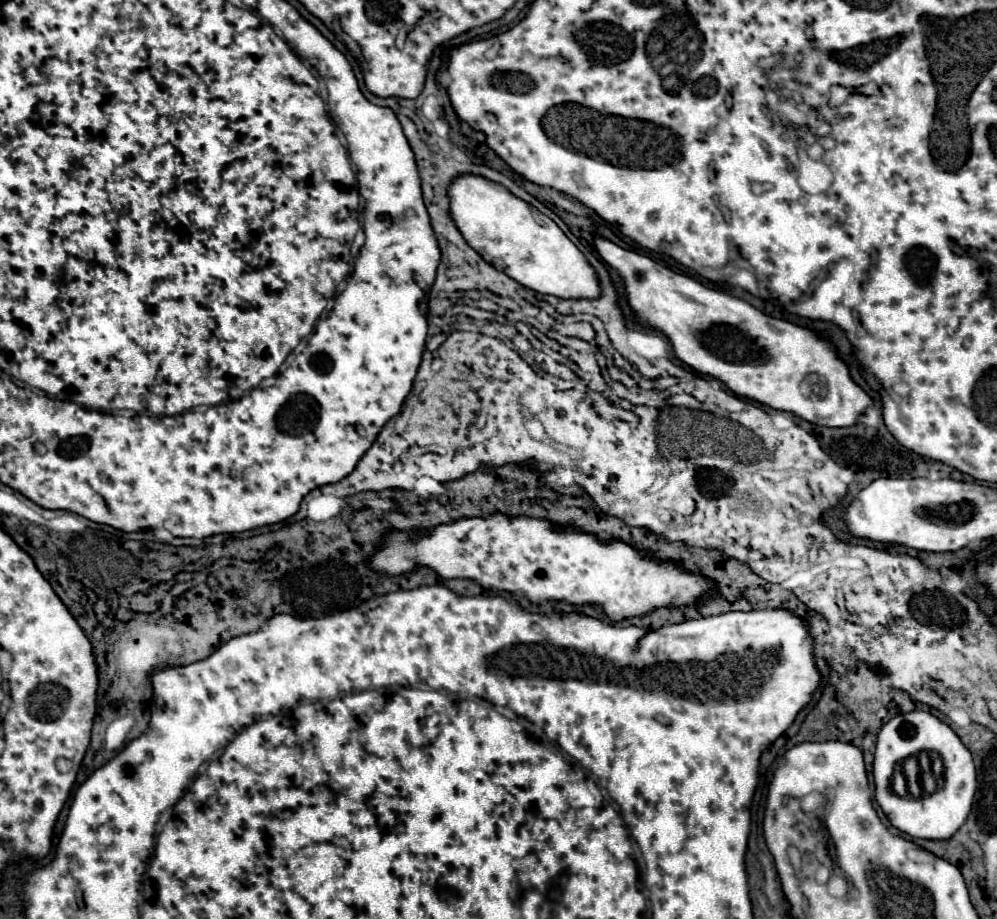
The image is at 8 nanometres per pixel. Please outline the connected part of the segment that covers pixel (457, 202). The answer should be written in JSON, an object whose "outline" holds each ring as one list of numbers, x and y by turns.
{"outline":[[459,176,449,186,451,214,463,238,485,262,509,274,521,286,561,300,597,300,601,284,585,254,563,234,563,230,531,204,513,196,501,184,481,176]]}

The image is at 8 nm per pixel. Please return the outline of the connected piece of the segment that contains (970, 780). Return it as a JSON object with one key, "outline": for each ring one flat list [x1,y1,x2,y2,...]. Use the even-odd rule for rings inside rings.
{"outline":[[913,710,909,714,897,714,891,718,877,736,877,750,873,762,873,780,875,781,875,800,881,806,883,814,889,822,909,834,911,838,929,838,929,840,945,840,951,838,967,820,973,796,977,790,975,766,971,752,963,746,959,736,937,716,925,710],[919,752,937,752,943,762,943,784,937,788,935,770,927,770,927,762],[915,754,915,756,913,756],[905,758,915,758,919,766,919,790,909,792,905,796,895,794,891,786,893,770,897,764,905,764],[937,788,937,790,935,790],[925,794,925,796,923,796]]}

